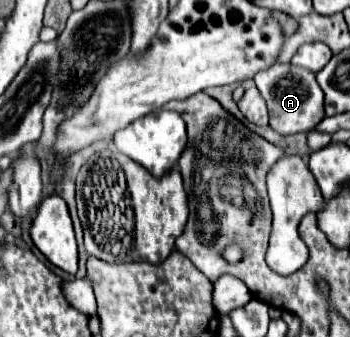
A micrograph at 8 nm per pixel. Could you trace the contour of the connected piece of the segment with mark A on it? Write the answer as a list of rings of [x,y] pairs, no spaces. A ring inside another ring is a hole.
[[[275,62],[271,68],[259,72],[253,80],[255,80],[261,96],[267,102],[269,126],[273,130],[277,130],[279,134],[305,132],[307,128],[313,128],[315,124],[319,124],[319,120],[325,118],[325,112],[323,112],[323,90],[319,88],[313,72],[309,72],[309,70],[301,68],[301,66]]]

